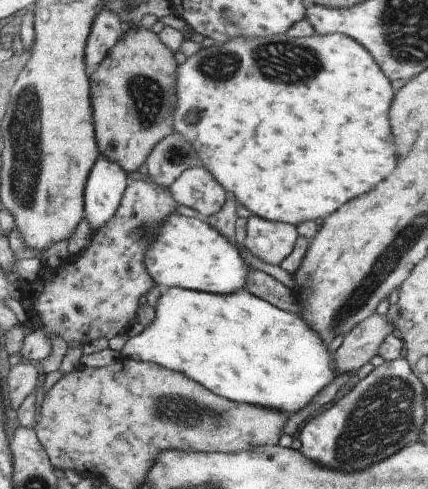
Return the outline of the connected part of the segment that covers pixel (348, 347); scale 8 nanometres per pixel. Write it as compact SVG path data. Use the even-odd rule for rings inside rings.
M377 313L358 323L344 335L341 345L335 349L332 357L336 366L336 375L359 371L378 354L384 337L397 332L395 326L387 323L386 315Z

